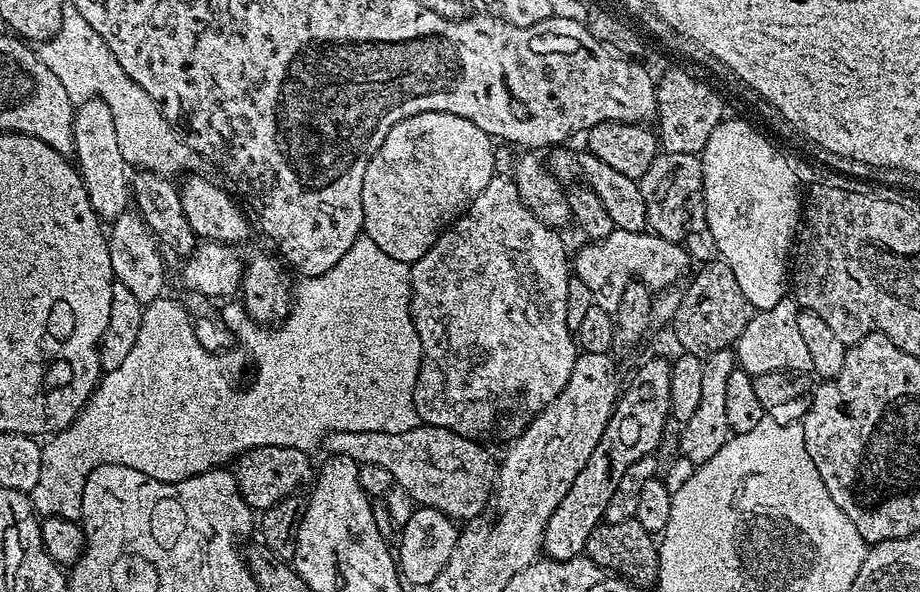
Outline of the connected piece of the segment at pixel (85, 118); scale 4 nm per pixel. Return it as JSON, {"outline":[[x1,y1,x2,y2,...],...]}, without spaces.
{"outline":[[98,99,79,105,72,118,72,140,80,176,88,188,88,197,94,210,101,221,117,220,129,211,133,203,132,178,130,165,126,158,122,158,122,149,118,146,118,130,114,130,114,114,110,112,110,106]]}

